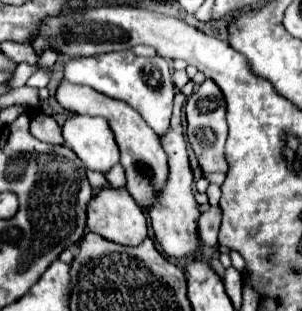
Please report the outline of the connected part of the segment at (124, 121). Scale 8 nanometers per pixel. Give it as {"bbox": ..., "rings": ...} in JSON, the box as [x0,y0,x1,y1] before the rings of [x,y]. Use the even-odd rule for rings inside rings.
{"bbox":[55,80,167,208],"rings":[[[61,80],[55,92],[55,100],[59,102],[59,106],[63,106],[73,114],[103,116],[109,122],[109,128],[115,134],[115,140],[119,146],[120,164],[125,168],[127,192],[135,198],[135,202],[139,202],[139,206],[147,208],[167,180],[167,154],[161,148],[157,134],[147,126],[147,122],[129,104],[123,104],[121,100],[115,100],[115,98],[107,98],[105,94],[91,90],[91,86],[79,86],[67,80]]]}

